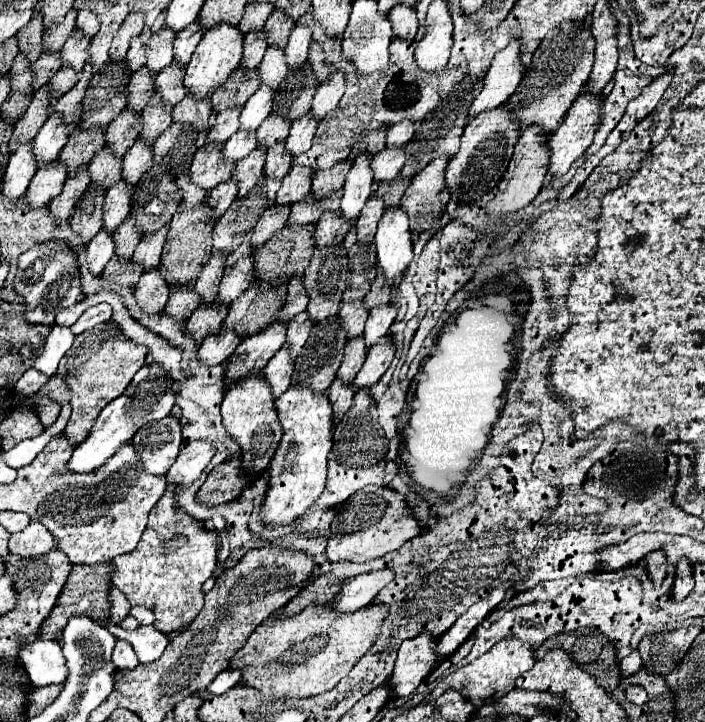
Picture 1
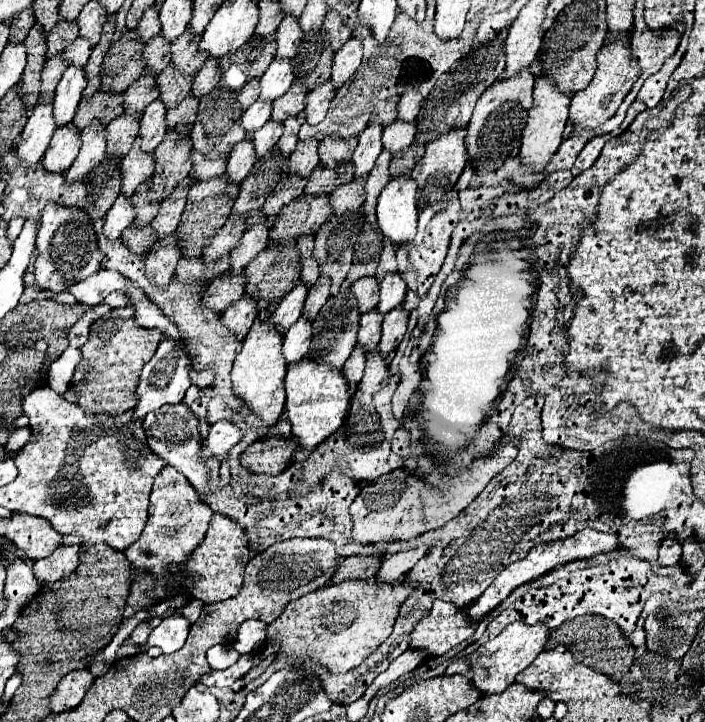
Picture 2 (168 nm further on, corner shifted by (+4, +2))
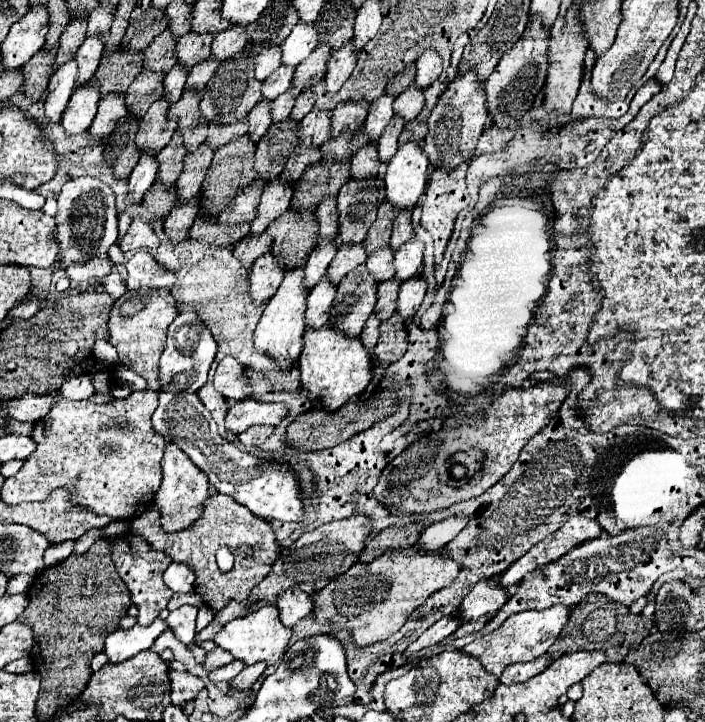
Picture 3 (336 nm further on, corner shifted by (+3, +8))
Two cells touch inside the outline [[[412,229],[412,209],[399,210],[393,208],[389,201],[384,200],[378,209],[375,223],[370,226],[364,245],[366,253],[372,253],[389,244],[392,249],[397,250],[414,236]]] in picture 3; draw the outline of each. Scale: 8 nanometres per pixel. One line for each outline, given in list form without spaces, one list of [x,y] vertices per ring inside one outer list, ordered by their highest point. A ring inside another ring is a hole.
[[[384,200],[384,203],[380,205],[375,223],[370,226],[370,230],[363,241],[367,254],[389,244],[394,220],[398,216],[398,213],[399,209],[393,208],[392,204],[389,204],[387,200]]]
[[[412,209],[399,210],[398,216],[394,220],[389,245],[392,249],[397,250],[407,240],[410,240],[414,236],[414,233],[412,229]]]

